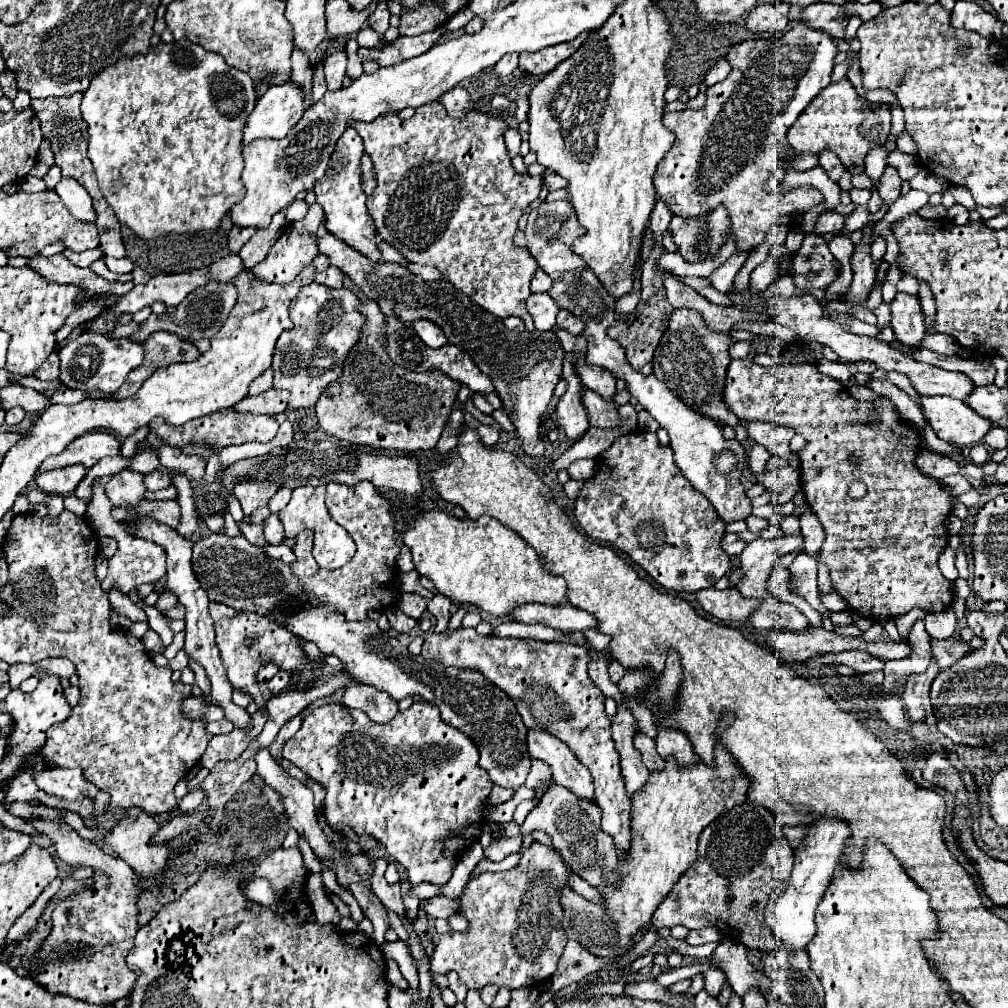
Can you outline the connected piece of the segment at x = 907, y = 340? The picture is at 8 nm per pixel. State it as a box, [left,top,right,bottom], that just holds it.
[891,292,927,348]

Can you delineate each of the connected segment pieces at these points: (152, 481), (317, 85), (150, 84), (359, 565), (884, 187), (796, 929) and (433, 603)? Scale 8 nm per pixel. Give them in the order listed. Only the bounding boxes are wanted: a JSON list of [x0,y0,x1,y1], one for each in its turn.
[[143,468,171,490],[313,62,327,102],[81,40,257,240],[291,482,399,620],[879,166,903,206],[765,818,849,954],[427,594,451,632]]

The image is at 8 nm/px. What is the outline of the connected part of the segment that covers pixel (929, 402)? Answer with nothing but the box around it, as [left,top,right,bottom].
[919,396,993,450]

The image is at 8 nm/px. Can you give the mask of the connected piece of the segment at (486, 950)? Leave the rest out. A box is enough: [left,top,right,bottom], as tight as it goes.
[431,842,567,990]

